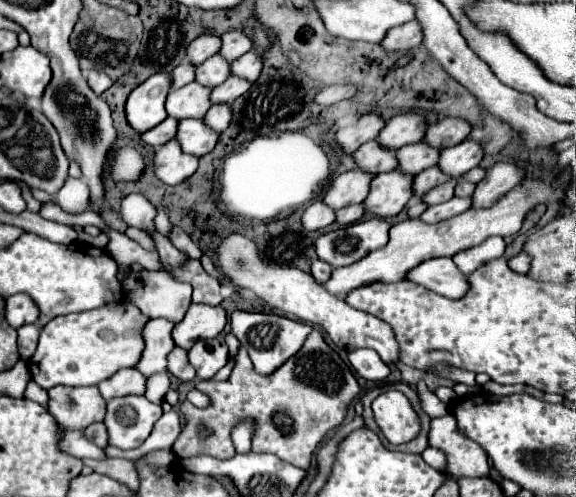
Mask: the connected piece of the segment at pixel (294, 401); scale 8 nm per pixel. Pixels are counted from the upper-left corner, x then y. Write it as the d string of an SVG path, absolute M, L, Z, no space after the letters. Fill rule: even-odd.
M318 327L312 329L302 349L294 357L290 357L282 365L282 369L276 371L276 375L258 375L250 363L248 353L240 349L232 375L226 381L198 381L196 389L210 397L210 405L204 409L196 409L190 401L182 403L186 429L172 445L172 453L178 459L194 457L200 453L221 460L232 458L236 454L231 440L232 427L246 417L254 417L256 433L252 441L252 451L272 453L300 469L310 467L312 453L316 451L324 435L344 421L348 405L360 395L360 385L356 377L340 359L340 355L326 345ZM198 423L212 429L210 439L198 437Z

